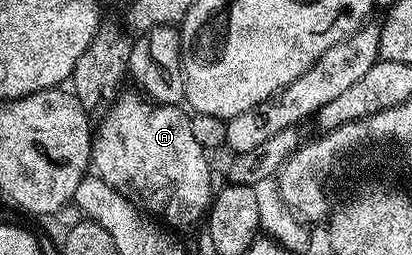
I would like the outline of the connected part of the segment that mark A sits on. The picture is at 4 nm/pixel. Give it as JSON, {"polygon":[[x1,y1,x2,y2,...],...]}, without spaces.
{"polygon":[[126,95,113,104,108,113,110,115,92,142,90,163,95,174,99,175,102,181,106,181,110,189,118,189,122,197,129,199,135,207,139,207,149,216,164,215,163,222,169,228,194,226,199,219,201,222,207,216,213,193,210,189,210,169,206,153,204,147,198,145,194,132,190,130,192,121,189,112,180,105,154,105,149,107,149,110,134,96]]}

